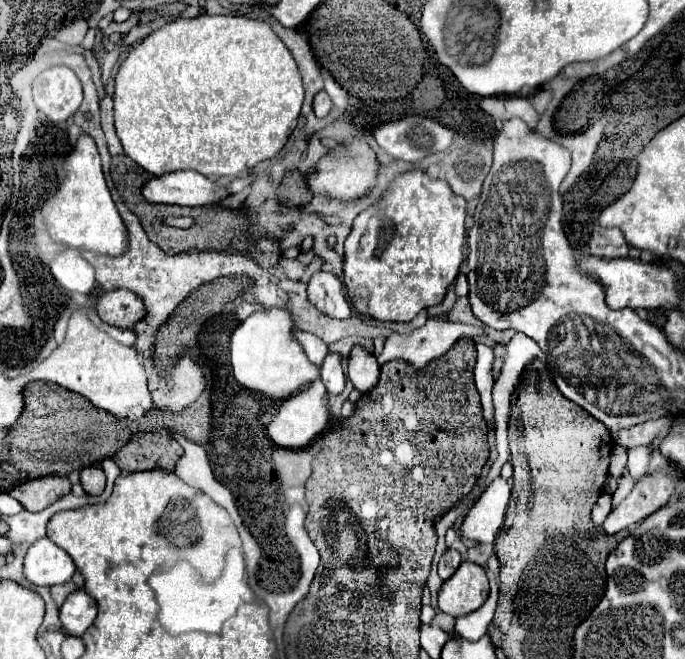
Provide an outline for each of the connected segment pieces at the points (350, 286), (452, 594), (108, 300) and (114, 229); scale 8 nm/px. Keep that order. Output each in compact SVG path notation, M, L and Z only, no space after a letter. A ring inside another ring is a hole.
M421 170L397 176L383 198L361 212L347 236L347 260L343 260L343 284L347 298L357 314L371 316L379 322L409 322L425 308L443 302L447 288L455 282L463 264L465 244L465 198L457 196L445 180L431 180Z
M463 562L455 576L439 590L439 608L451 616L465 616L487 600L489 582L485 570L473 562Z
M109 290L97 302L97 314L103 322L117 328L133 328L145 316L143 300L131 290Z
M87 134L79 136L75 150L65 158L63 170L65 170L65 176L55 196L51 196L51 200L45 200L39 206L39 214L43 218L45 230L49 232L51 240L77 250L91 250L105 256L125 254L129 248L129 232L105 184L99 152L91 136Z

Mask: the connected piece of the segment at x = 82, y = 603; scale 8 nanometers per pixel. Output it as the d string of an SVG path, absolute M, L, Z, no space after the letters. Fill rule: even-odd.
M75 590L67 596L63 606L59 608L59 620L65 628L65 634L81 636L97 616L97 602L85 592Z

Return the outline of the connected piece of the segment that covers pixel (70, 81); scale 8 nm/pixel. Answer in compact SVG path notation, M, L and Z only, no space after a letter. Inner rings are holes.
M55 66L39 74L33 82L33 98L37 108L55 124L75 114L83 100L77 74L67 66Z

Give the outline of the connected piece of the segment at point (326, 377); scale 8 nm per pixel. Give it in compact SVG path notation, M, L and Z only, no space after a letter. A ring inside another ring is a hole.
M329 352L321 364L321 380L331 394L339 394L345 388L345 374L341 368L341 354Z

